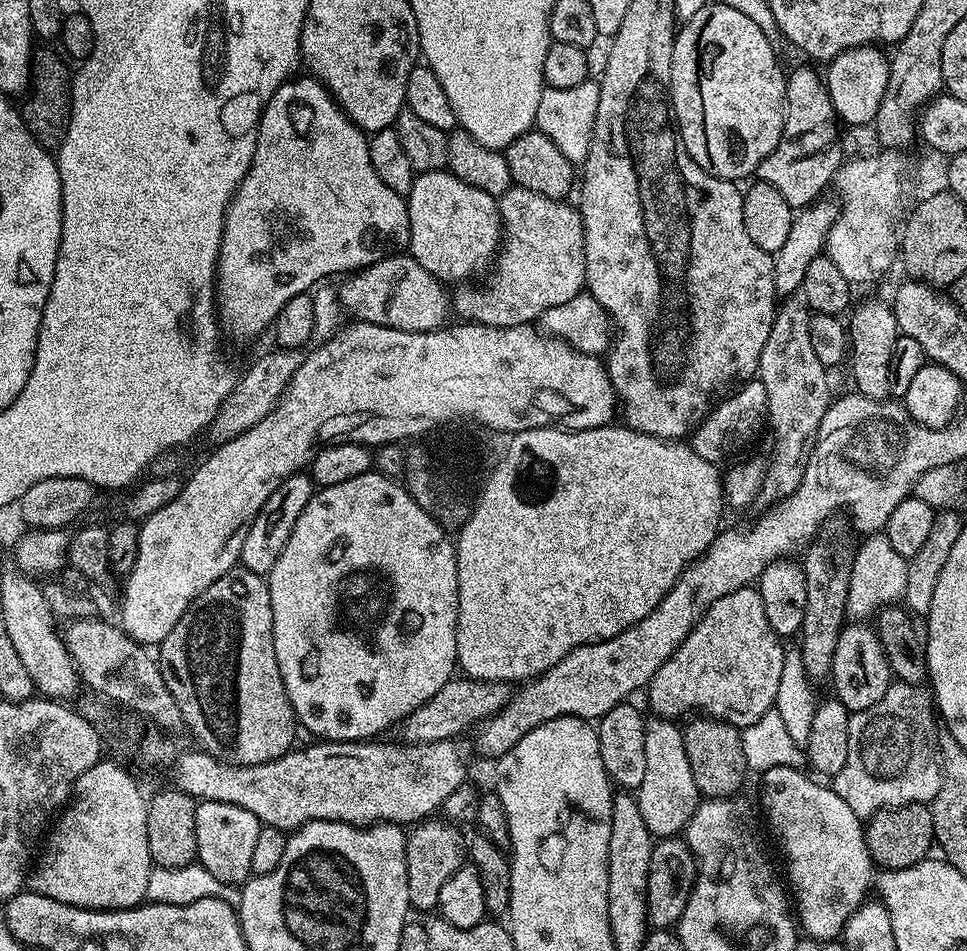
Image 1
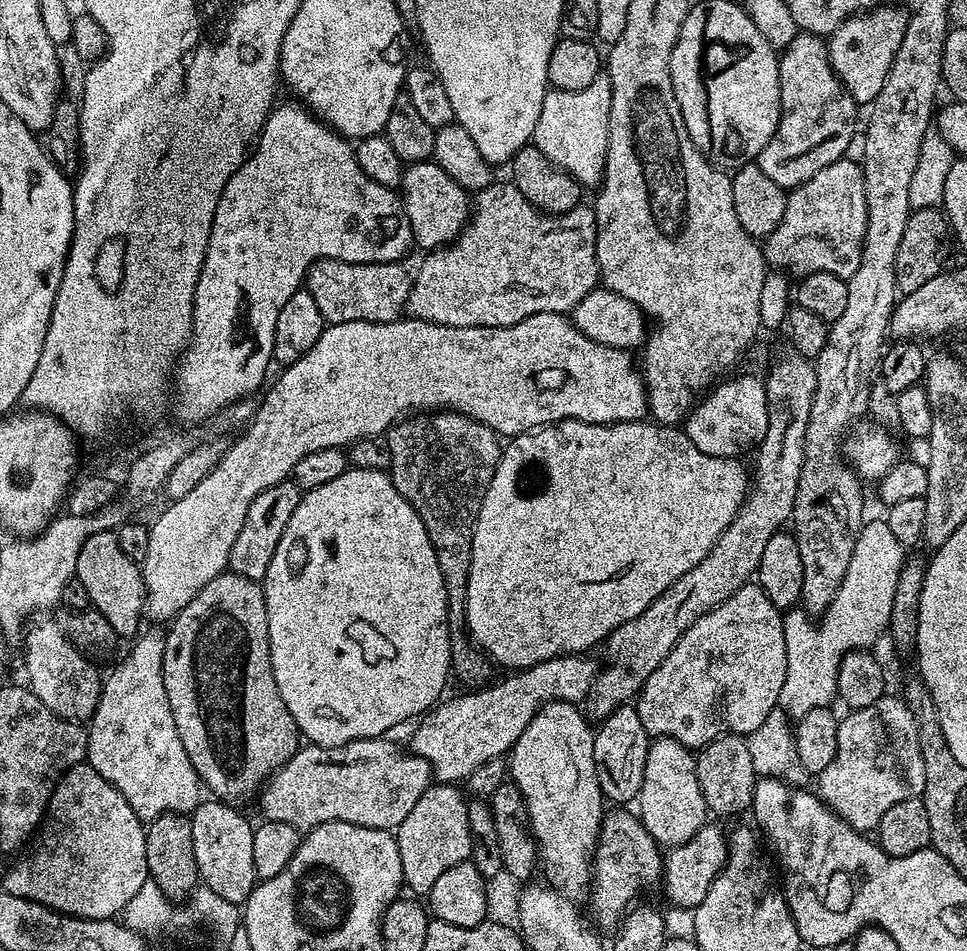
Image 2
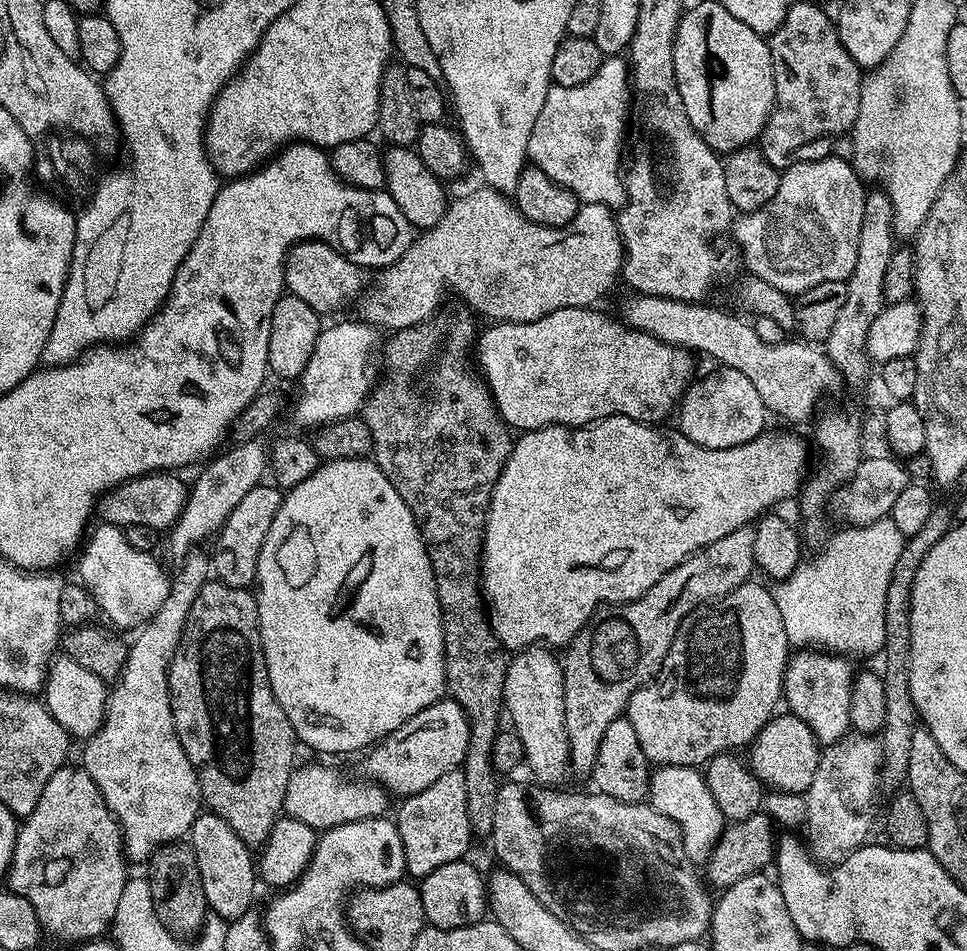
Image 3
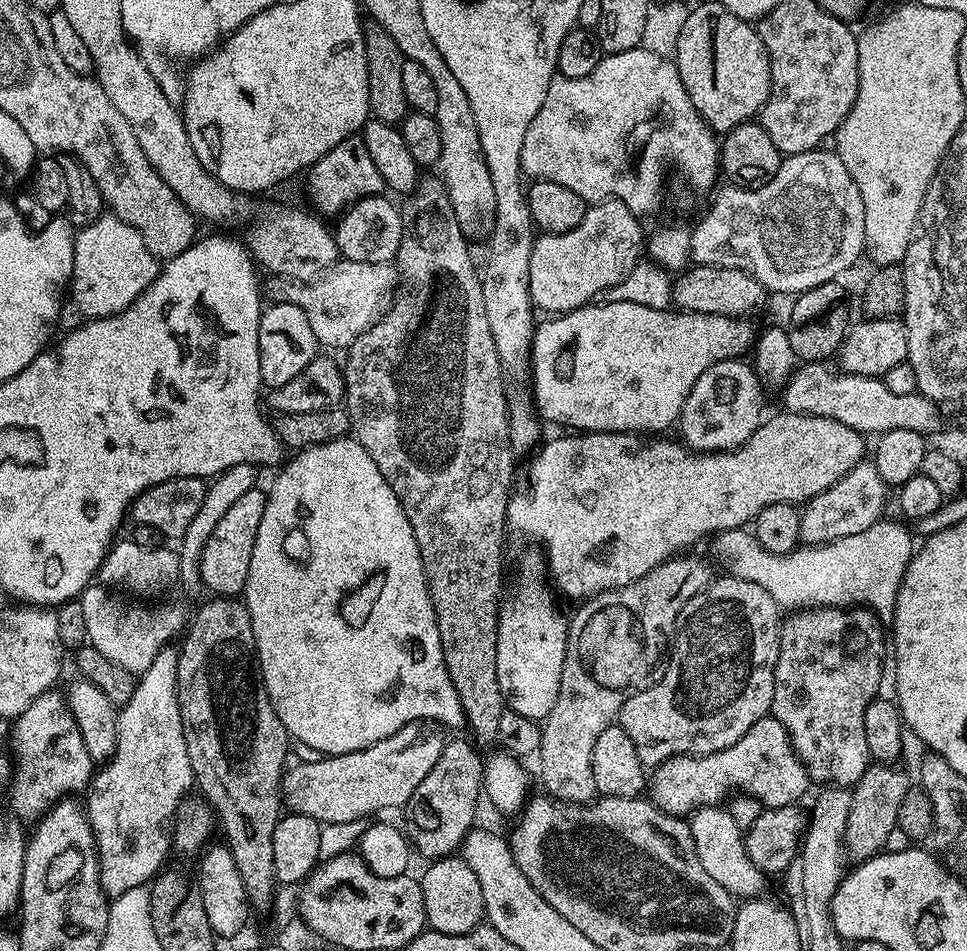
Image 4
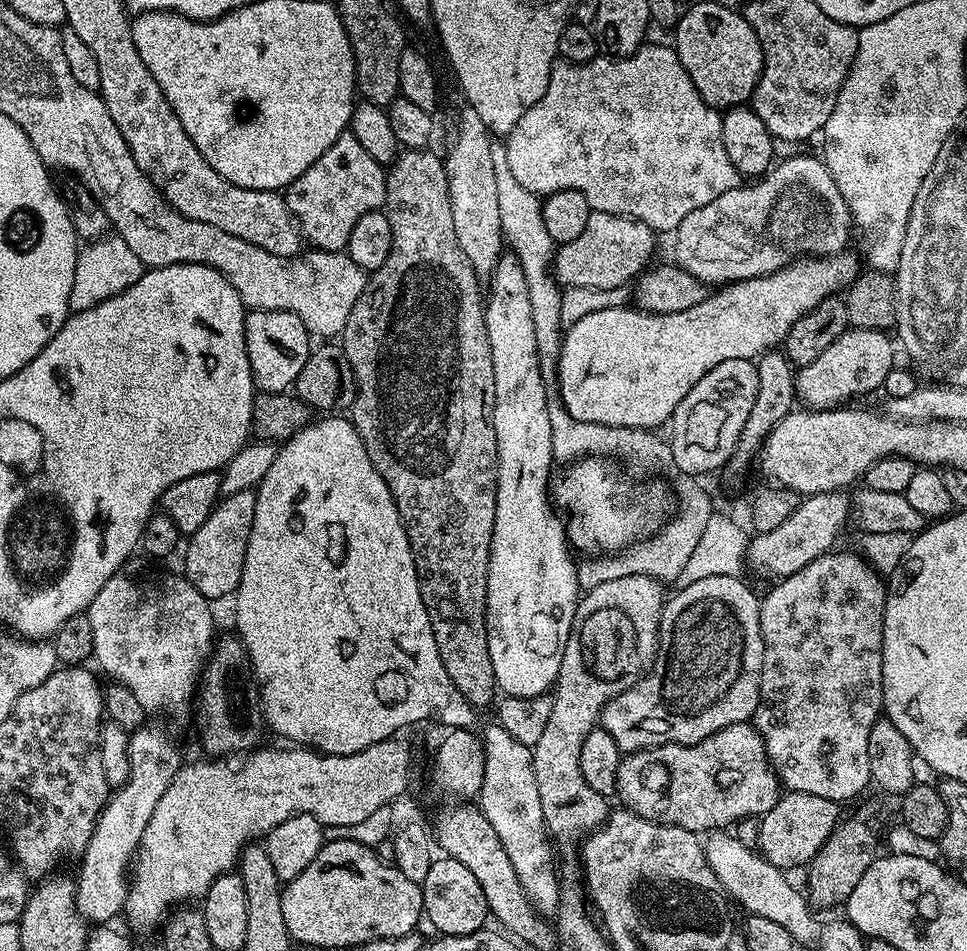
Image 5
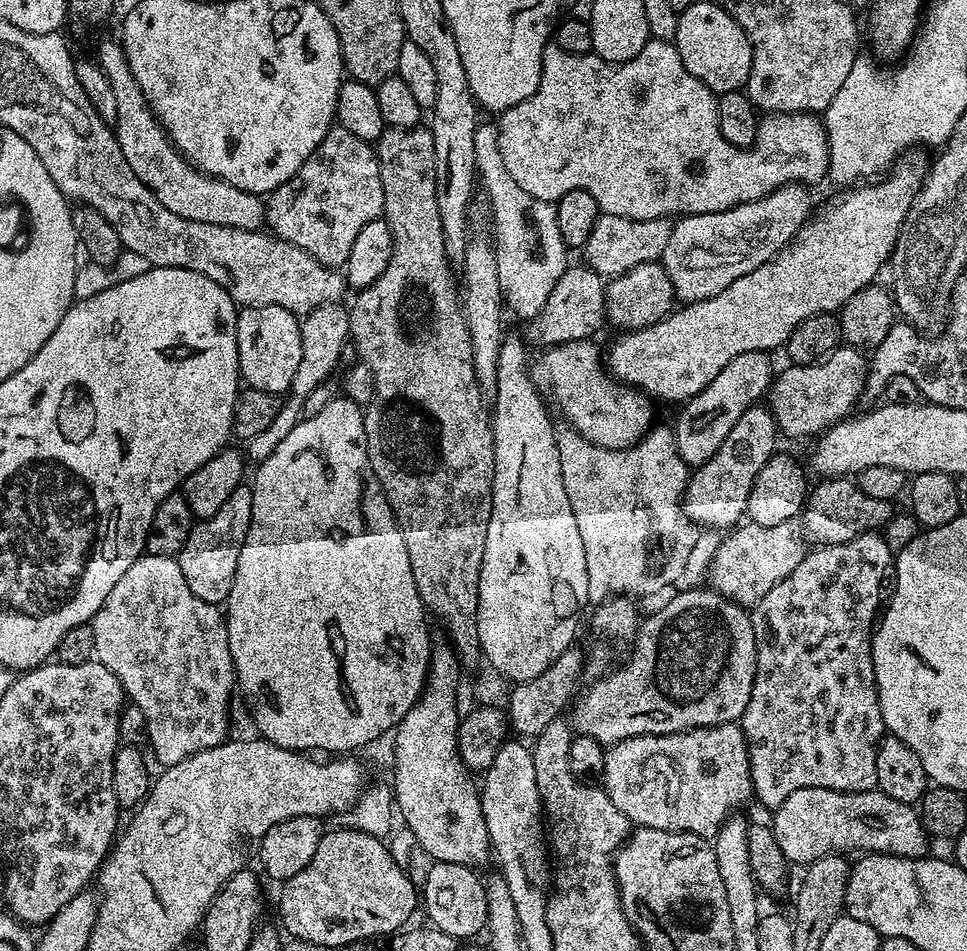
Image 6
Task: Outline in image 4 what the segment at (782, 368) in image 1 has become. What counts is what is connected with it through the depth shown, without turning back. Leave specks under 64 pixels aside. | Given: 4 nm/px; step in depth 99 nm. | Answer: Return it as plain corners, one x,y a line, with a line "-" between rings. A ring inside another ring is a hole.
692,554
662,561
658,566
654,566
654,570
650,570
650,574
626,586
599,592
597,596
589,596
577,607
580,609
570,616
566,658
562,662
562,682
558,686
558,699
554,701
554,710
550,710
550,714
542,722
538,753
543,791
555,800
564,800
567,804
586,804
597,799
592,755
594,742
598,742
598,734
602,734
606,726
617,723
623,704
653,679
669,647
682,606
686,606
686,602
690,602
694,594
698,594
714,579
712,568
706,561
695,560
688,555

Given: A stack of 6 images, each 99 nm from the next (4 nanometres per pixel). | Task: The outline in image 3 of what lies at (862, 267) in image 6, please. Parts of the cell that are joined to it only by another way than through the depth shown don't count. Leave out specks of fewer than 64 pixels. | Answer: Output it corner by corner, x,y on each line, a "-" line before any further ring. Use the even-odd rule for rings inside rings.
595,307
563,308
554,310
534,322
522,322
510,324
496,322
479,333
478,343
474,348
474,356
478,361
479,375
483,376
484,383
492,392
492,401
500,412
500,417
512,430
531,430
534,428
546,428
549,424
566,424
569,426
587,426
596,423
597,420
605,420
607,416
625,416
631,420
639,420
641,424
659,425
668,416
668,411
677,407
678,401
687,392
689,384
693,383
692,371
696,368
697,357
689,349
679,348
675,344
667,344
650,334
646,334
637,328
629,328
623,320
615,315
607,316
604,312
595,312

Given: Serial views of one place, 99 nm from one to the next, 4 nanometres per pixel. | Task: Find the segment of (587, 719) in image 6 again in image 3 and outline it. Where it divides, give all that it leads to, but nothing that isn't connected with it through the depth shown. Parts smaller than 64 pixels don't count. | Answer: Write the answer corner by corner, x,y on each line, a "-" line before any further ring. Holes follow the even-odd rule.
756,583
738,586
730,594
691,612
682,622
660,671
630,698
626,718
638,734
642,754
653,765
707,765
720,752
751,745
777,711
776,703
781,703
784,691
790,645
771,591

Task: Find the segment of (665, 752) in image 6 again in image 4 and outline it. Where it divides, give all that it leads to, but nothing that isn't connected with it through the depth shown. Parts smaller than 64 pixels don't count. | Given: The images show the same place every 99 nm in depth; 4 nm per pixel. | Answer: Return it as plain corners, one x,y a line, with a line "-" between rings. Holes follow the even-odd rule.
763,716
734,746
705,756
671,756
650,772
650,799
671,816
687,817
698,808
723,805
733,794
753,796
765,808
796,804
808,792
808,772
802,766
786,730
775,716

